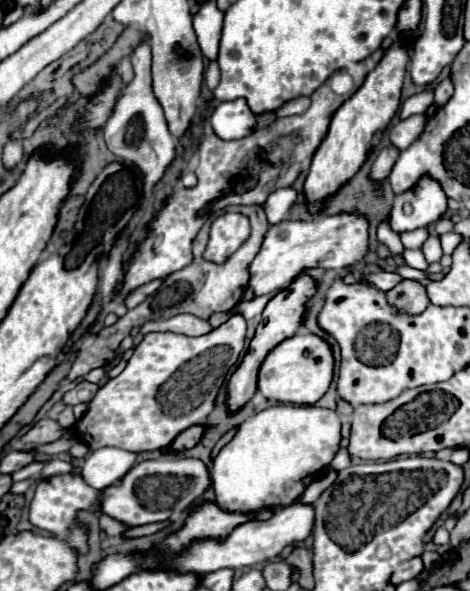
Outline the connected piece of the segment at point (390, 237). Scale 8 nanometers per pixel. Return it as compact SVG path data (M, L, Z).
M381 222L378 225L377 237L379 237L379 239L381 239L381 242L386 244L387 247L391 249L391 255L393 255L393 253L397 253L397 255L393 255L393 257L395 257L393 261L395 261L397 265L405 265L405 263L401 263L401 261L405 261L405 259L401 257L401 253L403 253L405 249L403 249L400 235L393 232L388 223Z

